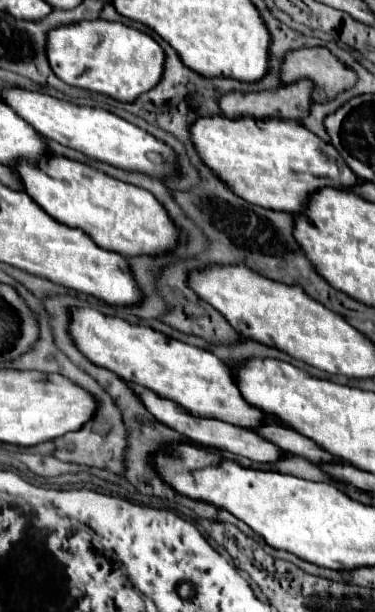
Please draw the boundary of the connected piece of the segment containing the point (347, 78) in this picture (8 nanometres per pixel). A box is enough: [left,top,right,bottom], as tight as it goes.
[281,47,357,103]

